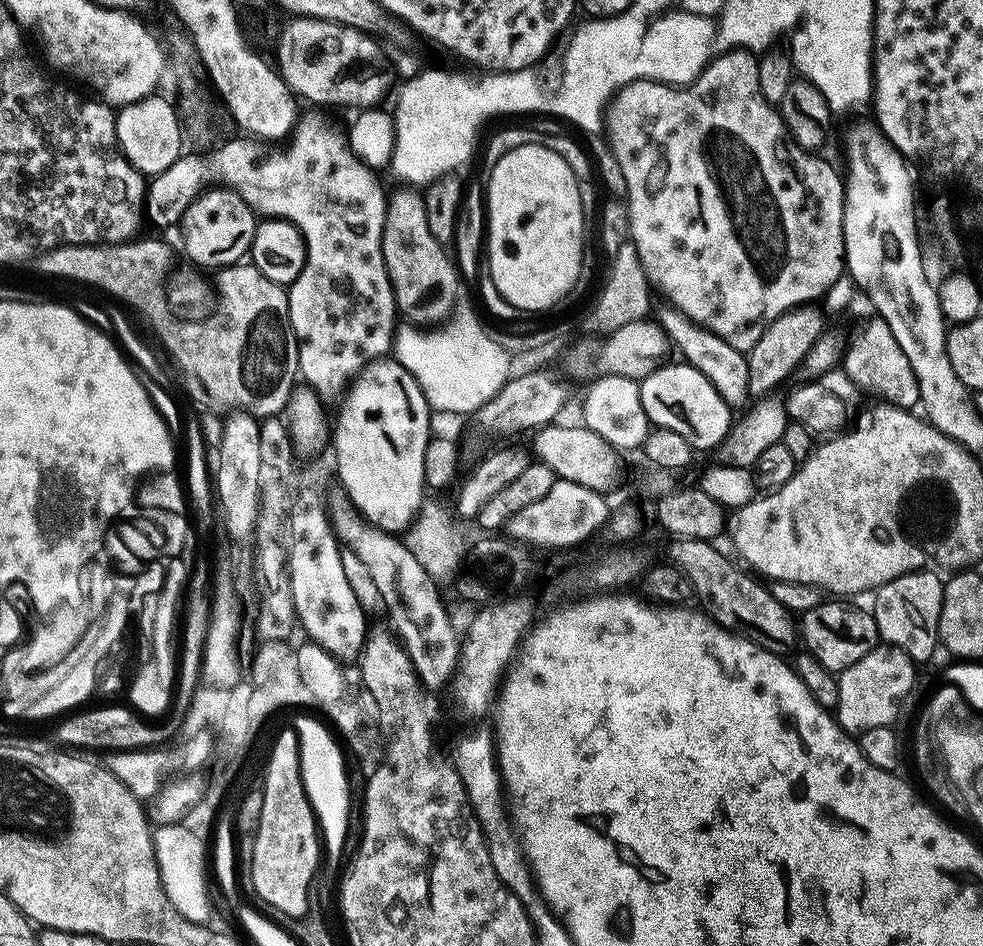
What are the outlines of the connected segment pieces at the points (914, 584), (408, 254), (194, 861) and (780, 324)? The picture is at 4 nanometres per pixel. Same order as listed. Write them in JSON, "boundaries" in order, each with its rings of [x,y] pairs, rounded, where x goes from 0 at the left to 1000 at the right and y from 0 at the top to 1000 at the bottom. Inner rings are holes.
{"boundaries":[[[[937,603],[918,607],[890,623],[891,635],[885,640],[885,646],[891,655],[896,678],[900,682],[917,685],[929,700],[946,697],[952,685],[954,689],[956,681],[960,619],[961,614],[955,613],[948,603]]],[[[407,198],[411,199],[405,200],[400,207],[398,204],[393,211],[389,268],[403,325],[410,337],[425,345],[439,345],[451,339],[465,325],[464,312],[468,309],[470,296],[461,272],[452,267],[455,266],[453,259],[448,258],[442,247],[437,247],[430,206],[422,198]]],[[[187,869],[159,871],[155,875],[155,893],[163,921],[163,931],[171,952],[178,958],[181,966],[189,969],[194,977],[211,978],[216,968],[216,956],[212,952],[214,905],[211,900],[208,902],[207,886],[197,876],[190,875]]],[[[829,320],[815,321],[812,326],[797,330],[787,340],[783,340],[783,345],[779,345],[775,357],[771,357],[771,362],[767,362],[765,369],[759,373],[763,395],[762,420],[776,421],[788,415],[790,413],[788,410],[817,385],[820,374],[826,369],[826,364],[840,349],[839,327],[830,325],[834,323]]]]}

